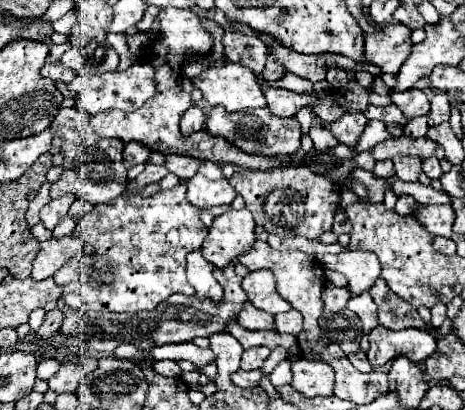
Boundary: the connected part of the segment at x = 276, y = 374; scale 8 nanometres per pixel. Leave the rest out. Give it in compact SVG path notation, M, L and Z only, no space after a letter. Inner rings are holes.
M282 360L274 372L270 374L270 380L272 384L278 388L278 386L284 386L284 384L290 384L290 378L292 378L292 370L290 370L290 360Z

